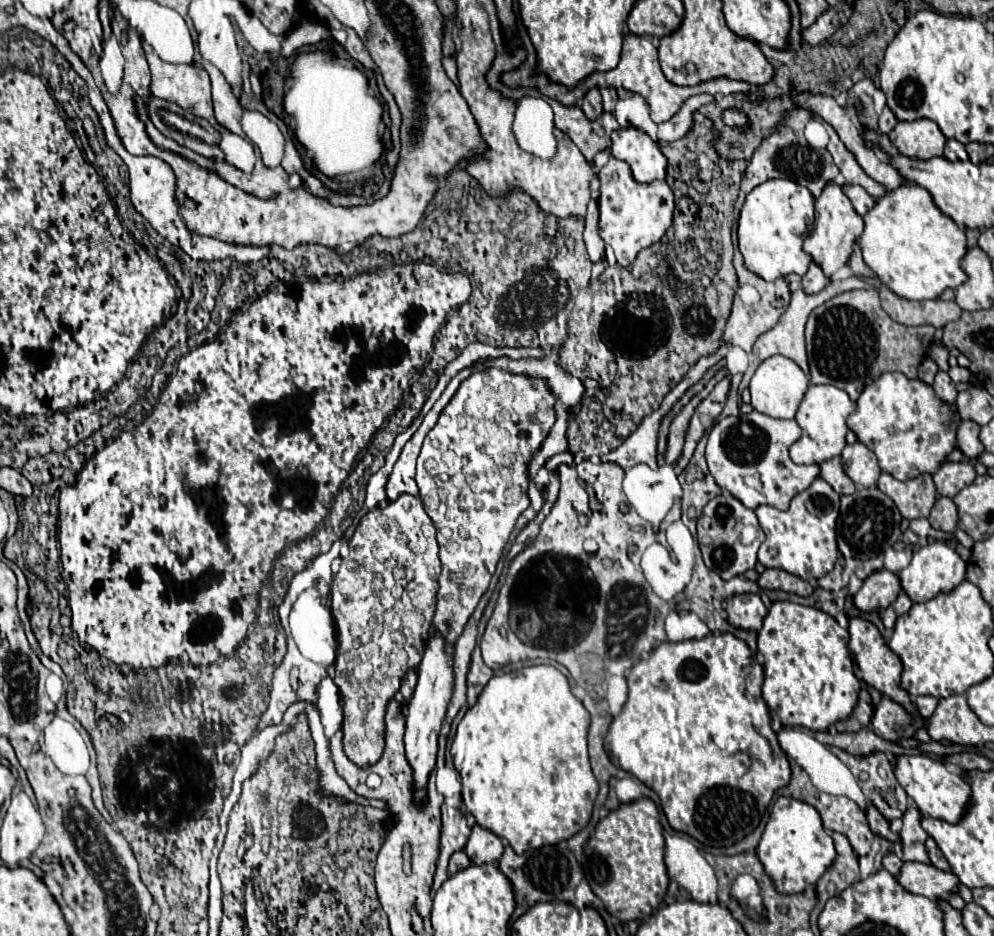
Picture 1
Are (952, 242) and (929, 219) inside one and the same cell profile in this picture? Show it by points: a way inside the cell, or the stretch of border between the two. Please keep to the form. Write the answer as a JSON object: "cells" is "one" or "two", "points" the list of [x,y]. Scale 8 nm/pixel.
{"cells":"one","points":[[941,231]]}

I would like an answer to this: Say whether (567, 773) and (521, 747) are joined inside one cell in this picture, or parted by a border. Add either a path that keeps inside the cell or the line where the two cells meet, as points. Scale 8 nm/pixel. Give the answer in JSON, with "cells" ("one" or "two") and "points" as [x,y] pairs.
{"cells":"one","points":[[544,759]]}

